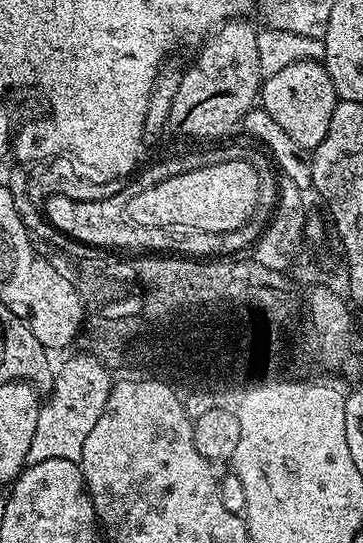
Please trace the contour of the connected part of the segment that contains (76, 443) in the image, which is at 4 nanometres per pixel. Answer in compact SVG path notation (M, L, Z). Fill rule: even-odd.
M89 353L81 354L68 358L53 374L50 399L39 406L35 434L26 456L29 465L56 458L81 462L84 442L103 414L114 382L111 372L99 359Z

